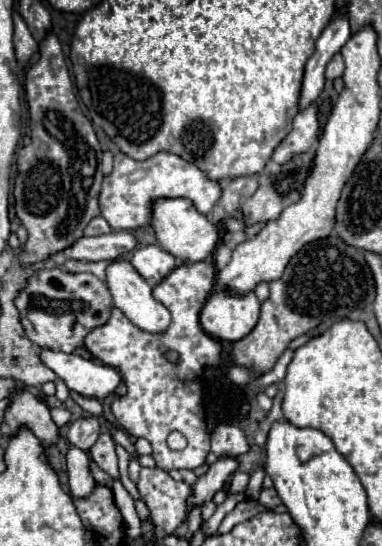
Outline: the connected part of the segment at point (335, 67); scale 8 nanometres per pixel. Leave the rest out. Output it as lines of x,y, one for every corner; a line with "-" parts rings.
336,53
336,55
332,57
332,61
328,63
328,67
326,67
326,79
334,81
334,79
342,77
342,73
344,73
344,59
342,59
340,53

